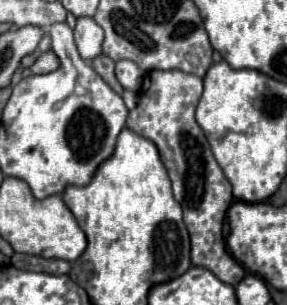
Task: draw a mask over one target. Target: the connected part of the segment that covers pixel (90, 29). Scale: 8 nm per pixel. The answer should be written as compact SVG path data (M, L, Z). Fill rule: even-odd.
M89 17L77 19L75 43L77 43L81 59L85 59L85 61L97 59L101 55L101 43L103 43L101 27L93 19L89 19Z

